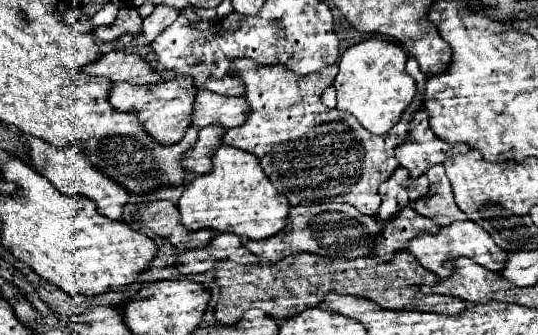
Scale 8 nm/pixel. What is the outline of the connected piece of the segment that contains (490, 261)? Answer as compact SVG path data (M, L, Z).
M462 220L462 222L452 222L448 226L440 226L436 234L430 232L422 232L420 236L412 238L408 242L408 252L416 256L416 260L430 272L434 272L440 278L446 278L450 274L452 268L452 260L456 256L468 256L472 258L476 264L492 270L492 272L500 272L506 260L506 252L502 248L496 246L496 242L490 238L490 234L486 230L482 230L478 224L470 222L470 220Z

